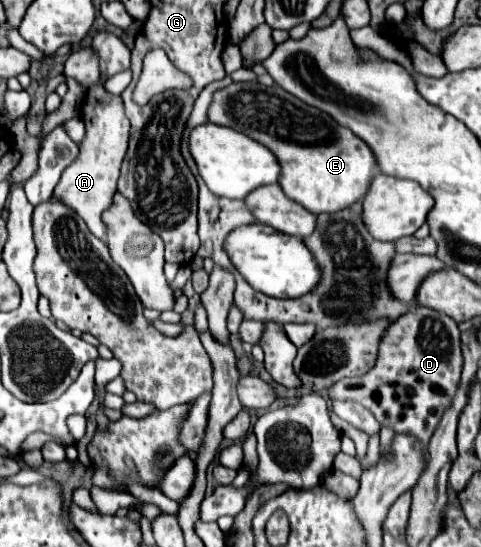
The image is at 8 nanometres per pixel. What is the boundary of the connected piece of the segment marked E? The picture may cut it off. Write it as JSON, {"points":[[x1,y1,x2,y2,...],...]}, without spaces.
{"points":[[232,83,216,93,208,117,216,125,232,127,268,145,280,161,282,177,278,183,284,193,316,215,336,213,362,201,378,173,376,157,360,137,278,85]]}

